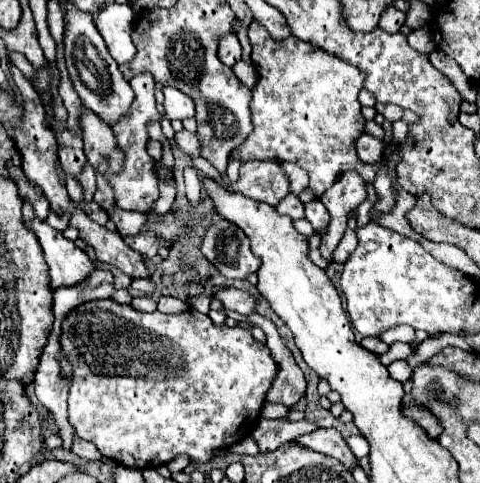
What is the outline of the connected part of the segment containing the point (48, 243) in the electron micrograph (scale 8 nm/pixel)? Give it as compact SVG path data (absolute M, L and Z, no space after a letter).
M29 201L23 205L25 221L31 227L31 231L37 235L41 249L45 253L45 261L49 265L49 287L55 291L59 287L73 287L81 283L93 269L93 261L83 253L73 241L65 239L61 231L53 229L45 221L39 221L33 217L33 209Z

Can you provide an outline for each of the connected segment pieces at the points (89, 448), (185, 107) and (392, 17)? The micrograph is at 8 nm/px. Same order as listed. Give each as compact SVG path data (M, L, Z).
M73 437L73 449L71 449L75 455L83 457L83 459L91 459L91 461L97 461L101 459L101 453L99 449L91 443L91 441L81 441L81 437Z
M163 87L165 93L165 115L167 119L187 119L195 117L195 105L191 97L185 97L179 89L173 87Z
M389 7L389 9L383 13L383 17L381 17L381 21L379 21L379 27L385 29L387 33L397 33L403 23L405 23L405 13L397 11L395 7Z

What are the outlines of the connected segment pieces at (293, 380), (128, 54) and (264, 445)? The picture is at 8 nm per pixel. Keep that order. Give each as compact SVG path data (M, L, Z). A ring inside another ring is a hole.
M219 309L219 311L209 311L209 317L215 321L215 325L223 325L225 319L231 318L236 322L244 322L249 319L255 327L261 327L267 335L267 347L271 349L271 357L277 363L277 375L271 381L271 389L267 391L267 401L269 403L283 403L287 407L293 407L299 403L299 399L305 395L307 381L303 377L303 371L297 367L291 351L287 349L285 341L279 337L279 331L275 323L267 317L261 317L259 313L243 316L237 312Z
M109 3L93 15L93 21L95 21L99 33L103 35L111 57L117 63L131 61L135 55L135 47L131 41L135 11L131 9L131 5Z
M259 419L257 427L251 431L251 437L259 443L259 449L265 453L265 451L275 451L281 443L289 443L289 441L297 439L299 435L311 433L315 429L317 429L317 425L309 423L305 419L303 421Z

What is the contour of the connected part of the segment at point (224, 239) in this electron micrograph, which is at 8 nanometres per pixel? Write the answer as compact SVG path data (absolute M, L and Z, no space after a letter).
M215 217L205 231L201 253L227 279L247 279L261 265L261 259L251 253L245 233L221 217Z

